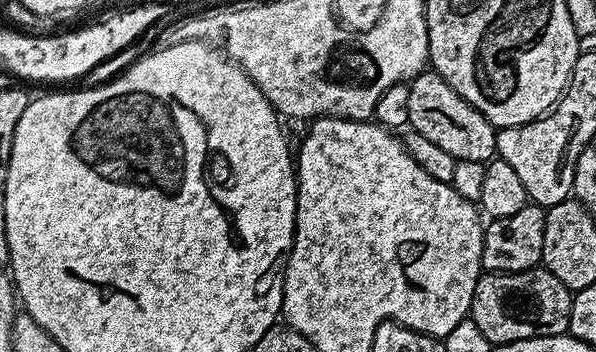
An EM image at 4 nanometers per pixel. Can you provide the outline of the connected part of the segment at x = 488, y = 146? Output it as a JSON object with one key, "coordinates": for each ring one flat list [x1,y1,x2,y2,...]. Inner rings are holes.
{"coordinates":[[426,71,408,82,408,128,435,143,459,161,484,161,497,157,497,129,467,99,463,99,439,74]]}

